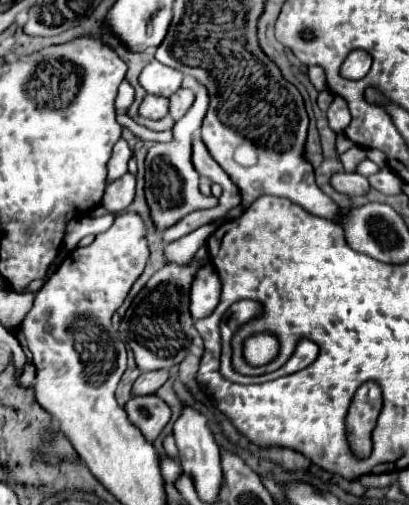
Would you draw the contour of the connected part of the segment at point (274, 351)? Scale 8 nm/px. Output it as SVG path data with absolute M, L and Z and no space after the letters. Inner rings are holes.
M269 331L253 333L243 343L243 357L251 367L267 365L277 355L279 355L279 339L275 333L269 333Z

